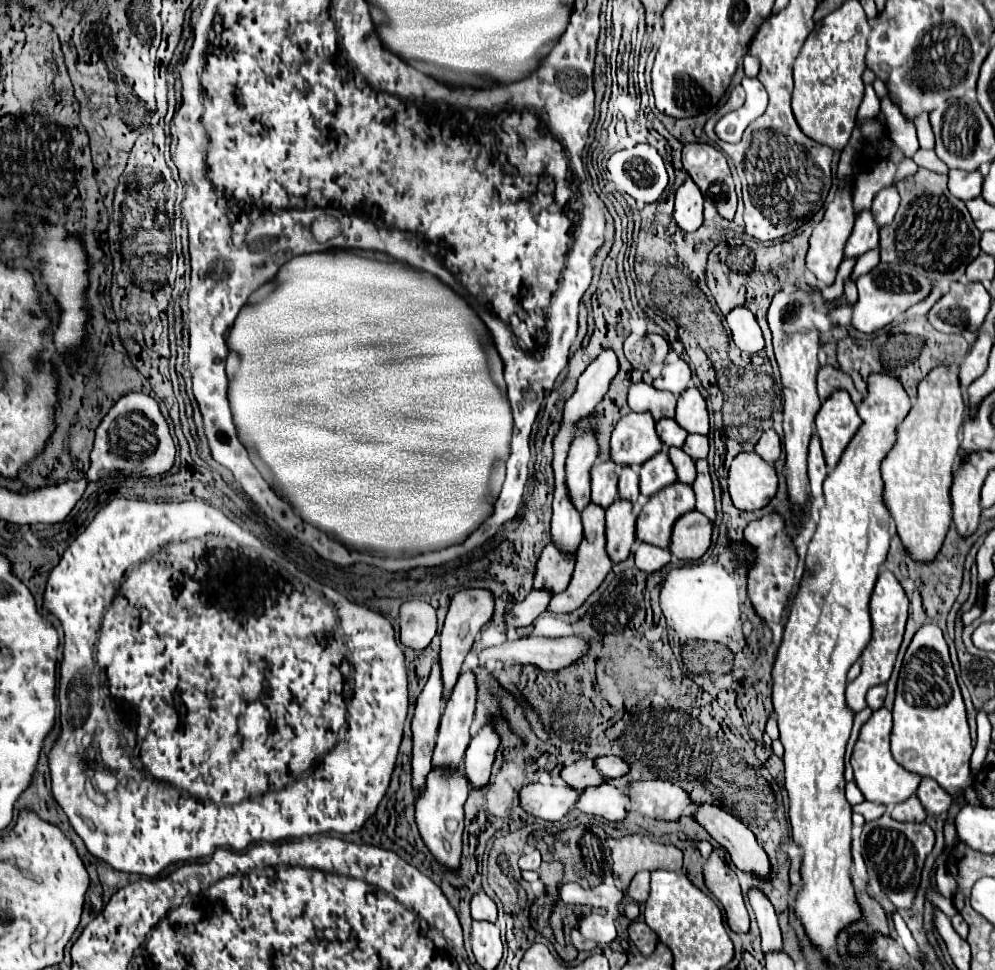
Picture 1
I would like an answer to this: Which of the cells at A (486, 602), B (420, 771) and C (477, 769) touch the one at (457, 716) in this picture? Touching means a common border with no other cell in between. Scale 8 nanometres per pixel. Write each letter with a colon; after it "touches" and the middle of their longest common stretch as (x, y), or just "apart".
A: touches (453, 685)
B: touches (437, 731)
C: touches (467, 746)

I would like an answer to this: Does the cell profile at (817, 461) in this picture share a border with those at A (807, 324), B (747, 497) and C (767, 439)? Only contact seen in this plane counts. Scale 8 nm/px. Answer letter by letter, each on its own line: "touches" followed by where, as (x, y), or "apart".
A: touches (807, 463)
B: apart
C: apart

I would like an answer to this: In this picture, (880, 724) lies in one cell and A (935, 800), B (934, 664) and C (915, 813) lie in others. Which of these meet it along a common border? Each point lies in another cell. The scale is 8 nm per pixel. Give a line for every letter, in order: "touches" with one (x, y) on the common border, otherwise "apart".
A: touches (918, 784)
B: touches (891, 752)
C: touches (902, 801)

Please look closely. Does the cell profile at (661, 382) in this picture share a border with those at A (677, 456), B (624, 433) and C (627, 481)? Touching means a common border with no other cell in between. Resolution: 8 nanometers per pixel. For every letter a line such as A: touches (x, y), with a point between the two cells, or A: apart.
A: apart
B: apart
C: apart

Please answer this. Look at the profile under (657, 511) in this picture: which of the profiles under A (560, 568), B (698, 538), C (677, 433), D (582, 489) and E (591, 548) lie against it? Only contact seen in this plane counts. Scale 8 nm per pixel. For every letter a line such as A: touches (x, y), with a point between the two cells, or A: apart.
A: apart
B: touches (675, 522)
C: apart
D: apart
E: apart

